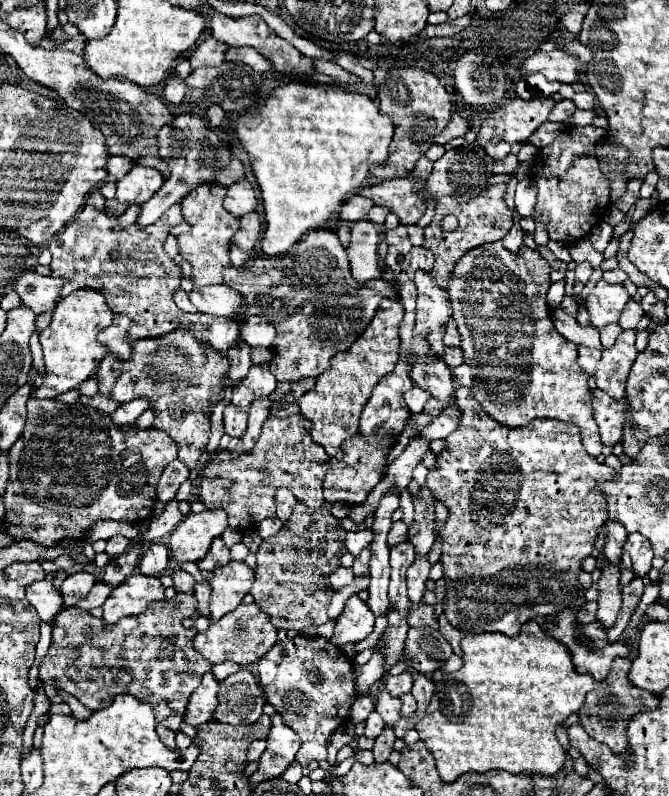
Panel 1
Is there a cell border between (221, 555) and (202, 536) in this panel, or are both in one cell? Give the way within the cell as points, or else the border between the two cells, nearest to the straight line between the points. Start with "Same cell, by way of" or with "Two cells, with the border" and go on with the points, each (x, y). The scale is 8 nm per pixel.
Two cells, with the border (197, 562), (201, 561), (206, 556), (206, 553), (208, 553), (208, 551), (210, 550), (212, 541), (215, 540), (215, 538), (221, 537)

